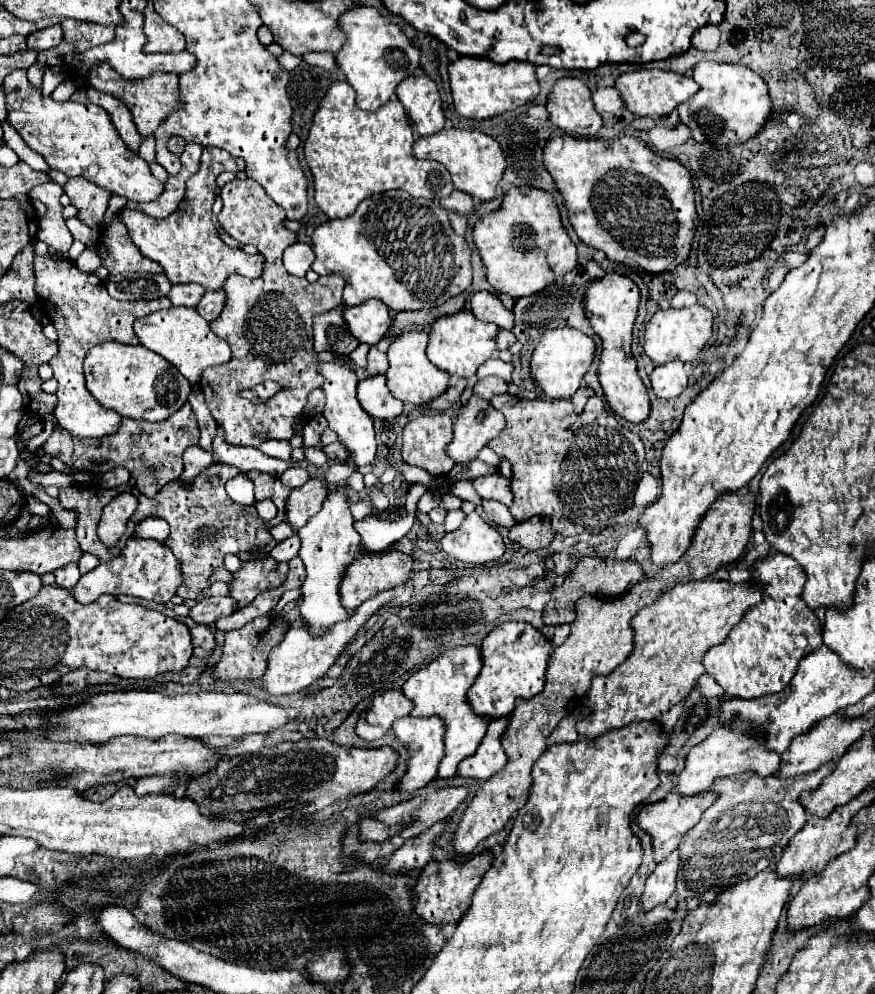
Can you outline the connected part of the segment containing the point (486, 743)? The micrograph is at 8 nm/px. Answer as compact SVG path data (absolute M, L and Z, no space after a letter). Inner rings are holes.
M508 717L488 723L488 731L486 731L480 747L476 749L474 755L466 757L458 765L458 775L486 781L494 773L498 773L500 769L506 767L508 757L506 757L506 753L504 753L504 749L500 745L500 737L502 737L506 725L508 725Z

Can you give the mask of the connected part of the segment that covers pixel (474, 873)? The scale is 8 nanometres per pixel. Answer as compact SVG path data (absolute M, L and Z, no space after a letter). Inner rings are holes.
M490 853L476 855L476 857L468 859L466 863L458 863L458 861L432 863L432 861L430 861L430 863L422 869L418 883L416 883L416 887L412 889L414 911L418 913L418 917L422 917L426 923L434 923L434 925L458 923L460 917L462 917L462 915L466 913L466 909L470 907L472 893L474 893L476 885L480 883L482 875L490 869L490 863L492 863L492 855L490 855Z

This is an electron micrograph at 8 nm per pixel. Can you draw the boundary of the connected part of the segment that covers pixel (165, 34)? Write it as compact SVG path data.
M150 1L144 9L144 19L146 19L144 33L148 37L148 43L144 49L148 53L180 53L186 49L186 37L178 33L178 29L162 21L162 17L158 17Z

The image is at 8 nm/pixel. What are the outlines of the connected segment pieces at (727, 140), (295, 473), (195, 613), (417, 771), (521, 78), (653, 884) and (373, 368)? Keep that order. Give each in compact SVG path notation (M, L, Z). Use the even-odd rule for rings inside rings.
M702 61L694 69L694 81L700 85L700 91L686 103L678 105L678 113L680 121L692 131L692 137L698 143L716 141L724 145L742 145L756 133L760 133L768 117L772 117L772 99L768 95L764 79L744 65ZM708 115L720 117L722 131L708 133Z
M292 465L290 469L286 469L282 475L280 475L282 483L288 485L288 487L302 487L306 481L308 481L308 471L298 467L298 465Z
M210 597L210 599L202 599L198 601L192 611L190 617L198 623L198 625L210 625L220 617L228 617L236 611L236 603L230 597Z
M402 717L398 721L394 721L392 731L396 735L396 739L408 747L410 751L410 759L408 759L408 769L406 773L396 781L396 789L400 793L414 793L420 787L426 787L438 773L438 761L442 759L444 753L444 725L442 719L438 717Z
M460 57L450 65L450 87L454 97L454 107L460 115L470 119L490 119L494 115L502 115L520 105L532 103L540 85L536 79L536 67L526 61L510 61L506 65L498 65L484 57Z
M674 851L668 859L658 863L658 867L646 879L646 889L640 897L640 909L644 913L652 911L660 903L666 903L670 895L674 895L676 875L678 875L678 851Z
M370 347L368 353L368 367L366 371L370 375L378 375L378 373L386 373L388 369L388 361L386 361L386 353L382 353L378 347Z

